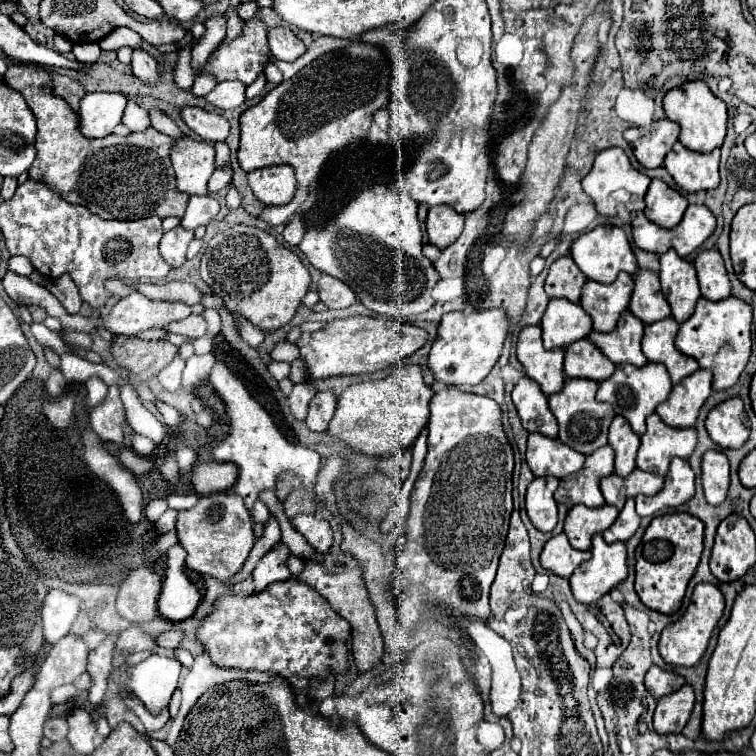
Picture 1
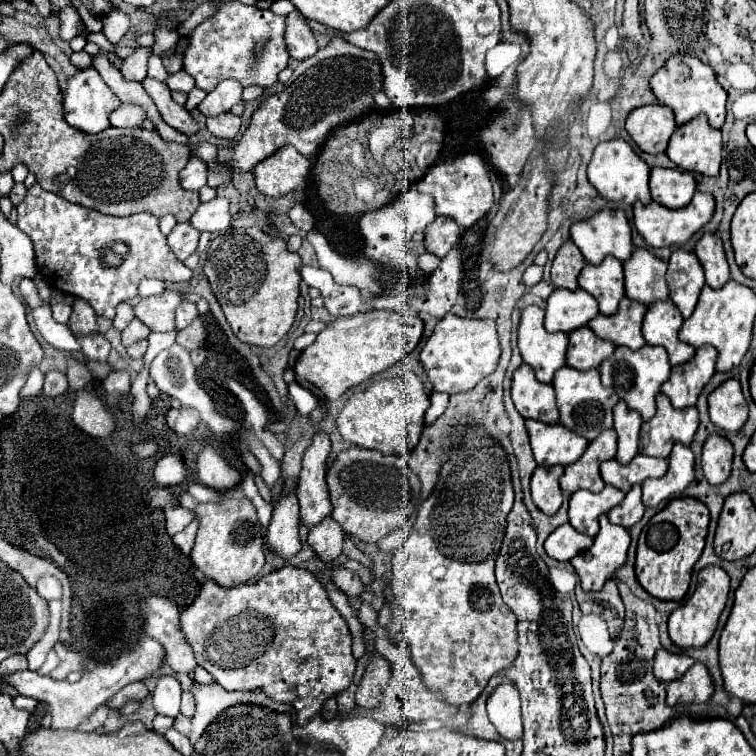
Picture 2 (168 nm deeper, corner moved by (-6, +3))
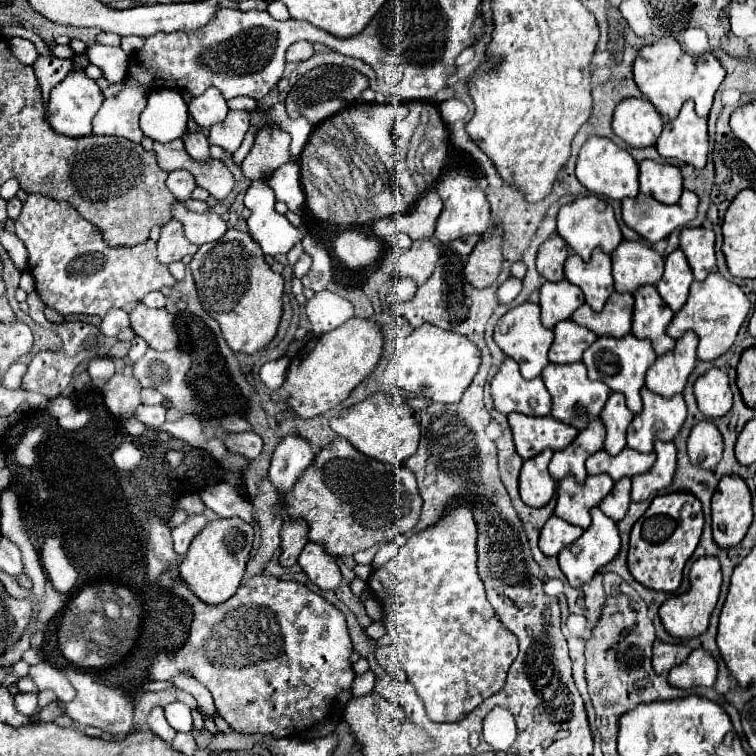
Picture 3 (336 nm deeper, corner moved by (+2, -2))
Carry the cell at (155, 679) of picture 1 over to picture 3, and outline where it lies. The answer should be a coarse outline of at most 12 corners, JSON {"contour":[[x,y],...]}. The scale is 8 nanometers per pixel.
{"contour":[[182,702],[166,708],[176,732],[192,730],[192,710]]}

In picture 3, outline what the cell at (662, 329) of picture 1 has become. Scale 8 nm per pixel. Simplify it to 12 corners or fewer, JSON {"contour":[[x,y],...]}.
{"contour":[[654,286],[634,292],[632,334],[658,356],[674,348],[666,334],[674,312]]}

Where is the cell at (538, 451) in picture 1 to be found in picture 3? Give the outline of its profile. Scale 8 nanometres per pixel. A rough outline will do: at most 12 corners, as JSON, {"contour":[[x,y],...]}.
{"contour":[[508,414],[516,452],[528,460],[562,450],[576,428],[552,416]]}

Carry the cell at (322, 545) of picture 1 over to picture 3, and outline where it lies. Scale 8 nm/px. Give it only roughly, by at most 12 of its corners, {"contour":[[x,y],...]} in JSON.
{"contour":[[306,542],[298,564],[322,590],[342,582],[338,564],[316,542]]}

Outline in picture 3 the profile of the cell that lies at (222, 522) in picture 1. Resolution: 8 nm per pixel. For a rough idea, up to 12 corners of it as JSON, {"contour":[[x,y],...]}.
{"contour":[[220,518],[184,554],[180,580],[204,602],[240,588],[254,528]]}

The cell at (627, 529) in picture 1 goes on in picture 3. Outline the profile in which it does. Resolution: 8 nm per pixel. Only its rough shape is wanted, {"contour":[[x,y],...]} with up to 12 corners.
{"contour":[[630,480],[614,484],[600,508],[622,520],[630,504]]}

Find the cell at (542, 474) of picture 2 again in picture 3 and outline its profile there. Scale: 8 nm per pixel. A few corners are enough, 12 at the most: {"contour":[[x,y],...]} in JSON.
{"contour":[[552,450],[524,460],[520,498],[540,508],[550,502],[556,482],[548,472]]}

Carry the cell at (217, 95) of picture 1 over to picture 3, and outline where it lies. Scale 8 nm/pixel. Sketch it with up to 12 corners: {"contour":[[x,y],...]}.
{"contour":[[218,88],[192,98],[190,116],[210,128],[228,114]]}

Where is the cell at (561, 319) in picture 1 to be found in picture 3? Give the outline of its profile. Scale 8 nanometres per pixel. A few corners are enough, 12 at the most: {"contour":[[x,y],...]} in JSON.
{"contour":[[566,278],[540,288],[542,324],[572,316],[584,294]]}

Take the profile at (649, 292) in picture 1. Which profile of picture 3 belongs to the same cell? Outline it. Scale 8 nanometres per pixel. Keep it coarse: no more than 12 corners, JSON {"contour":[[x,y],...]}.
{"contour":[[622,240],[612,252],[618,292],[656,284],[664,258],[654,248]]}

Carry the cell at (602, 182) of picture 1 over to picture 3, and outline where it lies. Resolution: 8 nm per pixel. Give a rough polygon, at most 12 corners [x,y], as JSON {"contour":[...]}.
{"contour":[[590,136],[576,178],[594,194],[638,194],[638,162],[610,138]]}

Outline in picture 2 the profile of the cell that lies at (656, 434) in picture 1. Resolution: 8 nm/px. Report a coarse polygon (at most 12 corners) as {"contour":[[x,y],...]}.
{"contour":[[656,397],[656,415],[640,429],[640,453],[668,459],[690,445],[696,407],[674,409]]}

